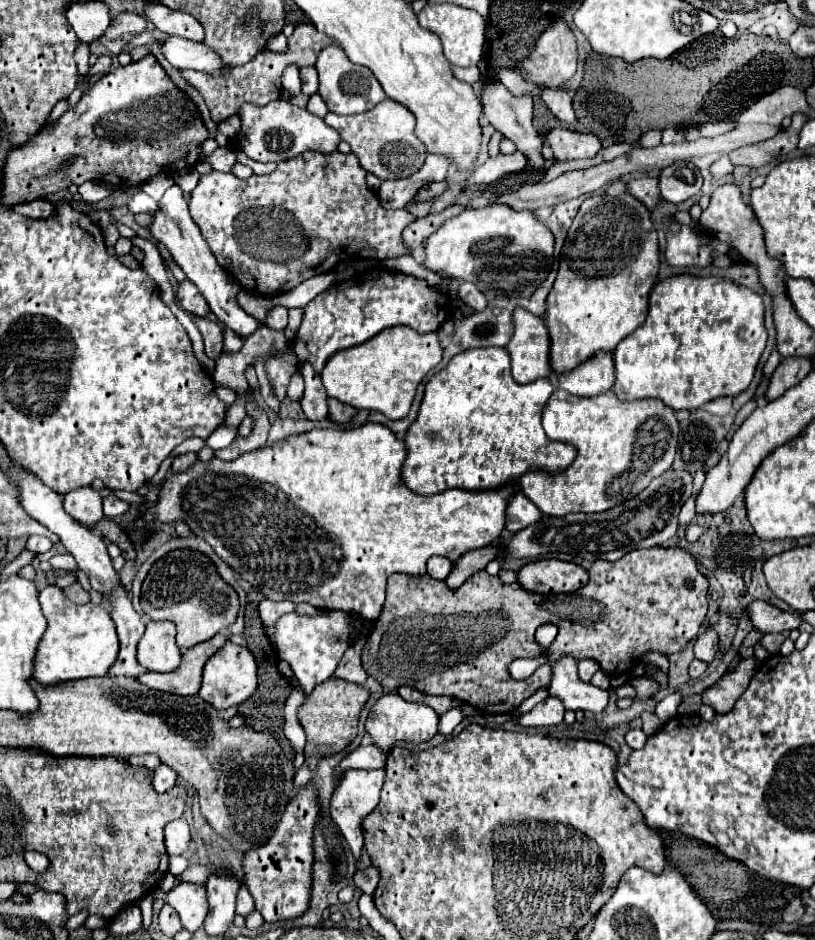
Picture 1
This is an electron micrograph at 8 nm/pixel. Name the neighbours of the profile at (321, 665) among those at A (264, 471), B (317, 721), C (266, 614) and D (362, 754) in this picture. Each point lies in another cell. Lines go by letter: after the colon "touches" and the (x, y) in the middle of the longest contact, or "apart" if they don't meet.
A: touches (336, 609)
B: touches (317, 685)
C: touches (292, 612)
D: apart

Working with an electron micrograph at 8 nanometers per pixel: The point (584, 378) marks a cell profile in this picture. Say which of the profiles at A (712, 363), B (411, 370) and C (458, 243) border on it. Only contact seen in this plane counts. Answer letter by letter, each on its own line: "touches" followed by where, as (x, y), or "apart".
A: touches (614, 370)
B: apart
C: apart

